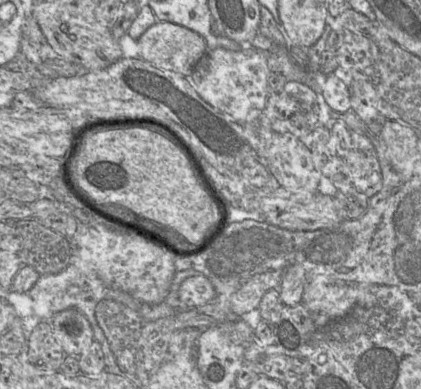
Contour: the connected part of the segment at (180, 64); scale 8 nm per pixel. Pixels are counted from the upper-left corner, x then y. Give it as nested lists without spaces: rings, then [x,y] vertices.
[[[157,21],[137,40],[139,58],[163,71],[172,71],[190,78],[194,67],[206,55],[204,39],[197,33],[177,24]]]

